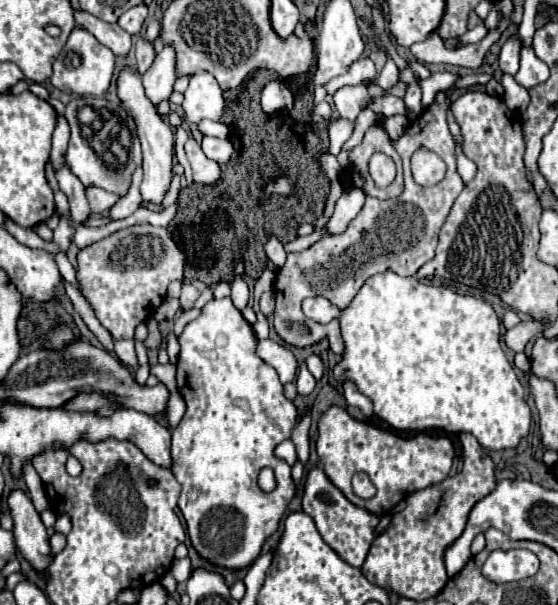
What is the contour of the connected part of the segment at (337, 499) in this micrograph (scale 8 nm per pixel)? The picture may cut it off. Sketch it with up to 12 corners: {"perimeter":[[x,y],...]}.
{"perimeter":[[322,467],[306,475],[302,511],[326,545],[362,567],[380,519],[352,505]]}

